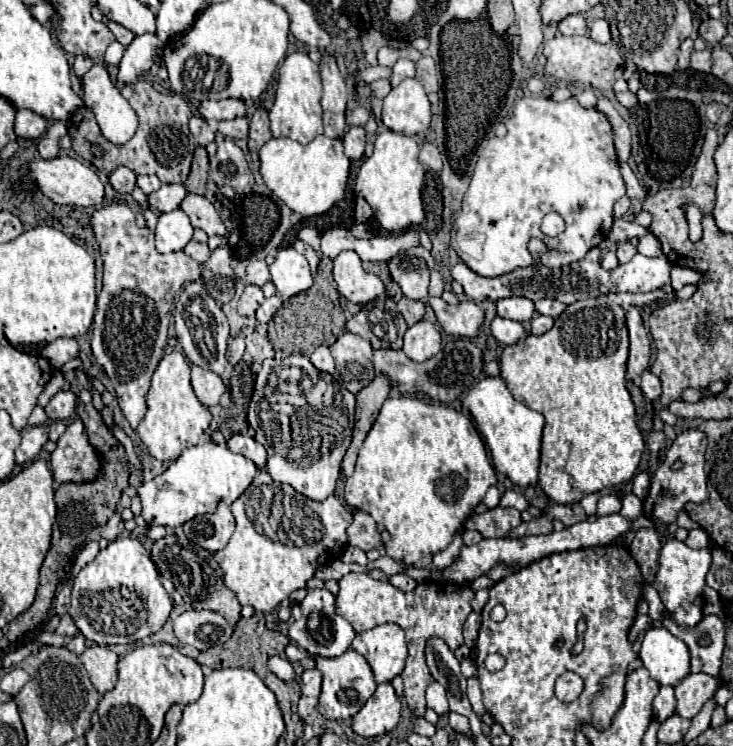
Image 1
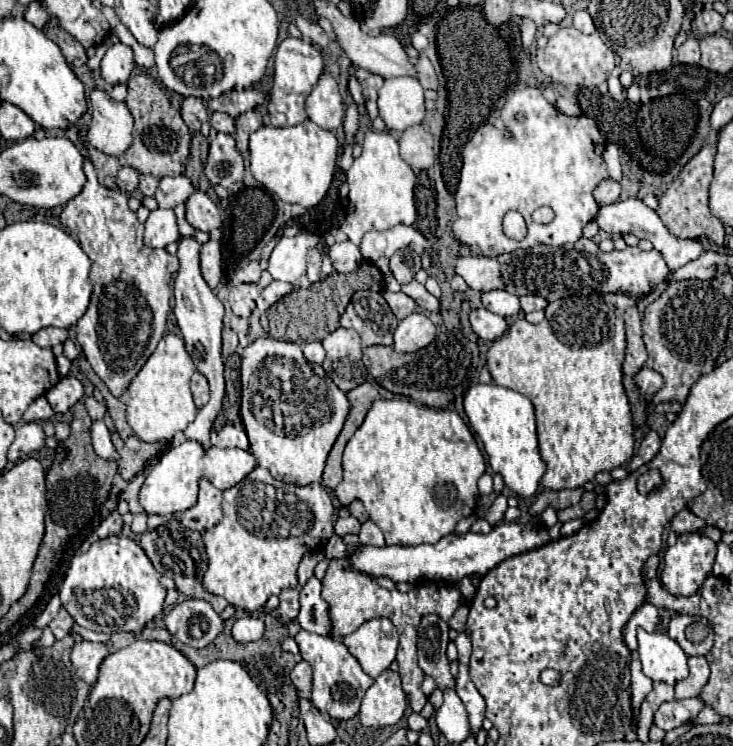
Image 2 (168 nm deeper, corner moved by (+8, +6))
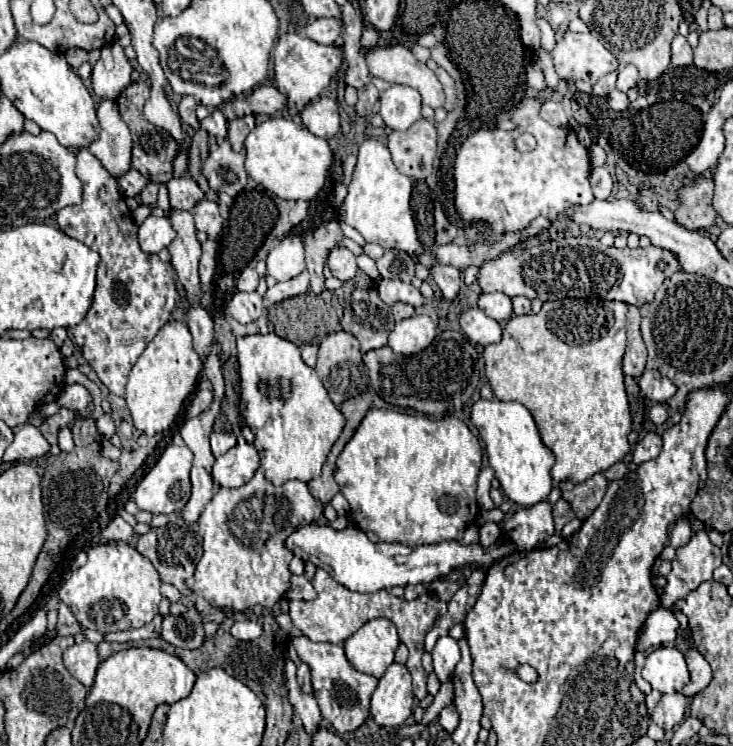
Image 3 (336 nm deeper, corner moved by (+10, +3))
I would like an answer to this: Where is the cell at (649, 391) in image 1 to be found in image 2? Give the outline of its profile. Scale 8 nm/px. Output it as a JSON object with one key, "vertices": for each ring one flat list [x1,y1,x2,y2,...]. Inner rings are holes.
{"vertices":[[642,368,636,376,634,376,638,388,642,394,648,394,648,396,654,396,662,386,664,386,664,378,662,374,650,370,650,368]]}

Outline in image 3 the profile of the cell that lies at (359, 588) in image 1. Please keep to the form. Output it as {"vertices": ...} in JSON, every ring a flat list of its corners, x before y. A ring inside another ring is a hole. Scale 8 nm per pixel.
{"vertices":[[318,569,312,585,318,593,314,601,290,601,290,617,294,627,298,627,310,641,316,643,344,643,350,635,354,635,364,623,376,617,386,617,398,627,398,637,400,641,408,647,410,655,406,661,408,671,412,673,412,687,414,687,414,697,424,699,428,695,426,691,426,673,422,669,422,653,424,653,424,633,428,625,432,625,436,615,444,615,448,611,448,603,440,601,438,597,430,593,422,593,414,601,406,601,404,597,394,597,388,591,376,591,376,593,354,593,334,581,324,569],[424,611,430,611,430,615,424,615]]}

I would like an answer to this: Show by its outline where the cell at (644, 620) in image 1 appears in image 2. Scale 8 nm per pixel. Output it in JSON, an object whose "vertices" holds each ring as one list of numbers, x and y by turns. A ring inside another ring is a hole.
{"vertices":[[642,604,634,616,630,618,630,622,626,624,624,628,624,640,628,644,630,650,636,650,638,648,638,640,636,640,636,630,642,628,642,630,650,630,650,632,656,632,660,628,660,622,662,622,662,614,660,610,654,606,654,604]]}

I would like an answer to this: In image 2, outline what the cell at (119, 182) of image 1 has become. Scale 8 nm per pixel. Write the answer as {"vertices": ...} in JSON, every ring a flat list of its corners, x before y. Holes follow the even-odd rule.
{"vertices":[[124,166,124,168,120,168,120,172,118,172,116,184,118,184,118,188,120,188,124,194,132,194,132,192,138,188,138,180,140,180,140,174,138,174,134,168]]}

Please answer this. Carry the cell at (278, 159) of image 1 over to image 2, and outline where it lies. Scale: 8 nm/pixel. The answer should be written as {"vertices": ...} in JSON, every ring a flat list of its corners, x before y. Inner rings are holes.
{"vertices":[[306,120,288,128,262,126,250,134,250,170,252,176,268,192,278,194,280,200,300,204,304,208,316,206,332,184,338,160,338,140,330,130,322,130]]}

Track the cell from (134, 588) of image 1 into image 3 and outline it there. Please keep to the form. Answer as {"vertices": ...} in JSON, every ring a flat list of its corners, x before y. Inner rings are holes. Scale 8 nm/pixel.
{"vertices":[[110,541,88,551,86,565,72,571,70,579,60,587,58,597,68,605,84,629,108,633,150,623,162,599,160,585,158,571,144,555,124,541]]}

